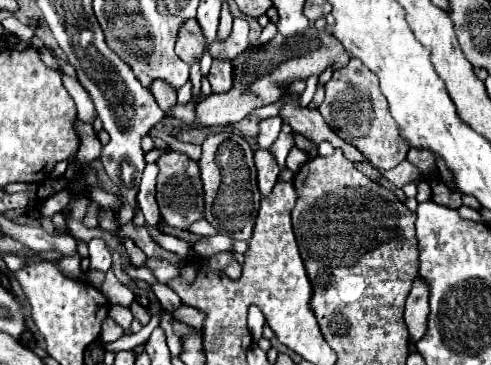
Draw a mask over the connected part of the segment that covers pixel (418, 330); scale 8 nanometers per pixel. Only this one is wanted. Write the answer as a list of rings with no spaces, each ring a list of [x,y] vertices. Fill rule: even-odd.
[[[416,277],[408,299],[406,299],[406,313],[404,321],[410,331],[410,341],[418,341],[426,333],[426,319],[428,319],[428,285]]]

